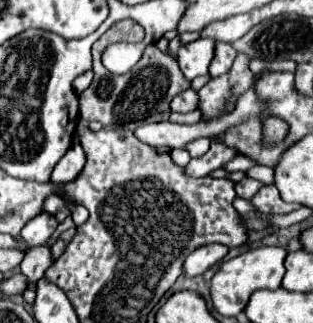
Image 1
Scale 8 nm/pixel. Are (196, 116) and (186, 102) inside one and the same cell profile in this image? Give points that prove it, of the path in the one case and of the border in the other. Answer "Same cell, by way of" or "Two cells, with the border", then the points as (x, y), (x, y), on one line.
Two cells, with the border (170, 111), (187, 114), (195, 111), (198, 108)

